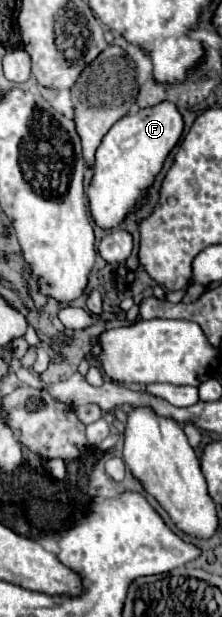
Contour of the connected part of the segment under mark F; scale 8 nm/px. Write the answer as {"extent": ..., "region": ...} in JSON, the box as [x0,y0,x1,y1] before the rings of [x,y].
{"extent":[88,101,182,229],"region":[[[162,101],[154,107],[148,109],[138,109],[138,113],[134,115],[126,115],[122,117],[102,139],[100,147],[96,149],[96,159],[94,159],[94,167],[92,167],[92,179],[88,185],[88,201],[90,201],[90,213],[94,217],[94,223],[104,229],[116,229],[120,227],[120,223],[126,219],[128,213],[134,213],[136,209],[140,209],[144,203],[148,203],[148,189],[152,187],[156,175],[160,173],[168,153],[172,151],[172,147],[180,141],[182,135],[182,115],[178,113],[178,109],[174,107],[174,103],[170,101]]]}

